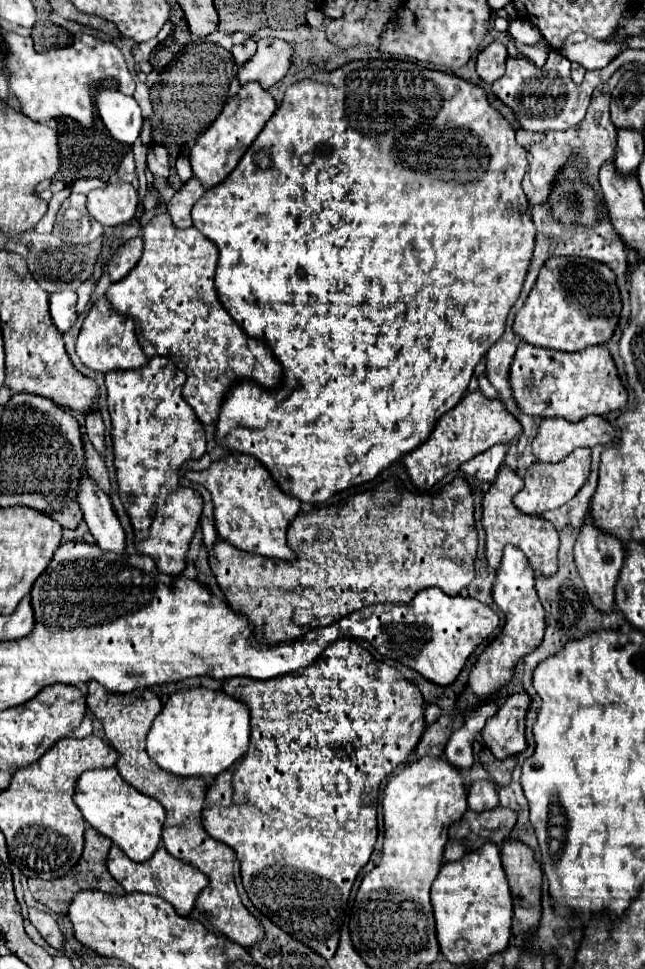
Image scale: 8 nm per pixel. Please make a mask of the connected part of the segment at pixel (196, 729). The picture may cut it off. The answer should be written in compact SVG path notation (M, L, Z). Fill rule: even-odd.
M205 687L173 693L155 717L147 735L149 757L165 771L181 777L215 777L229 769L249 747L249 707L223 691Z

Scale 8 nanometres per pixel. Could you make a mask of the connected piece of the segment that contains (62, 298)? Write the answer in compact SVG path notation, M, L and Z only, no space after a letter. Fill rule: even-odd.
M59 291L59 293L53 293L49 297L49 303L51 303L53 325L57 327L59 333L67 333L73 327L73 323L77 321L77 311L75 311L77 293L75 291Z

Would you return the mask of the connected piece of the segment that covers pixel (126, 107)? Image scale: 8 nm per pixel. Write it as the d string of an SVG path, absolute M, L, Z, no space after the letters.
M115 89L97 91L95 101L97 101L95 103L97 111L99 111L105 127L113 135L113 139L117 139L125 145L133 145L133 141L139 135L141 123L143 123L137 101Z

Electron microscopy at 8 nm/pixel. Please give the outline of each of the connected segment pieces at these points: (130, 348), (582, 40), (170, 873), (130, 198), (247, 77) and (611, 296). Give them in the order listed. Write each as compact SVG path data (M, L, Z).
M99 297L91 311L85 315L81 333L77 337L77 355L83 361L85 367L99 371L99 373L109 373L109 371L119 371L119 369L141 369L147 365L147 357L143 355L137 337L135 337L135 323L131 317L123 317L111 309L109 301L105 297Z
M571 33L563 47L557 51L559 55L567 57L573 63L583 65L585 69L601 69L621 53L621 47L617 43L593 39L585 33Z
M113 845L111 851L109 851L109 857L107 857L107 867L109 867L109 873L123 885L123 889L127 893L141 891L141 893L157 895L157 897L169 901L181 917L189 917L191 915L191 911L193 911L195 903L197 903L197 897L209 885L209 879L203 873L199 873L191 865L185 865L185 863L177 861L163 847L159 847L149 861L135 863L117 845Z
M105 183L87 195L87 209L101 225L119 225L129 221L137 211L137 189L131 183Z
M265 37L257 41L257 53L239 69L239 85L257 81L265 91L271 89L290 67L293 50L281 39Z
M551 257L551 261L545 261L523 309L519 309L513 323L513 331L523 341L535 347L557 349L557 351L581 351L591 345L603 345L613 335L619 313L621 313L621 299L615 285L615 275L611 273L609 267L591 259Z

